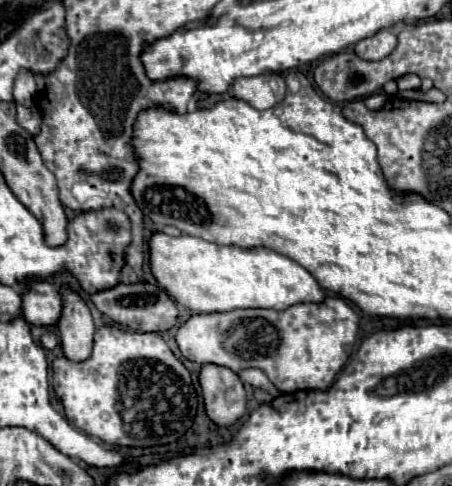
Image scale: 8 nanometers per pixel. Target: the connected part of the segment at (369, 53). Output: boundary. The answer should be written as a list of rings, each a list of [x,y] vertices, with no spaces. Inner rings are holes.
[[[381,29],[379,33],[365,37],[363,41],[359,41],[355,45],[355,53],[367,61],[379,61],[383,57],[387,57],[397,45],[397,37],[393,31],[389,29]]]

